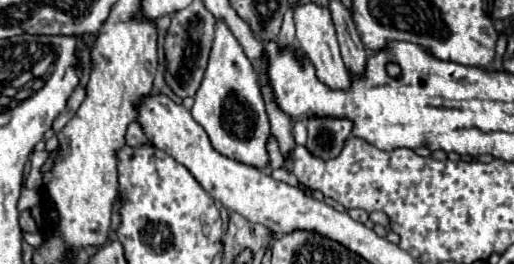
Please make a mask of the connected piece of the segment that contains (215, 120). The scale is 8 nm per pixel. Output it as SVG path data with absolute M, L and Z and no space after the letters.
M217 19L215 25L215 41L209 55L209 65L203 83L195 93L195 105L191 109L191 115L207 131L211 145L225 157L253 165L257 169L269 165L265 149L269 137L269 119L259 91L257 73L247 59L241 43L223 19Z

